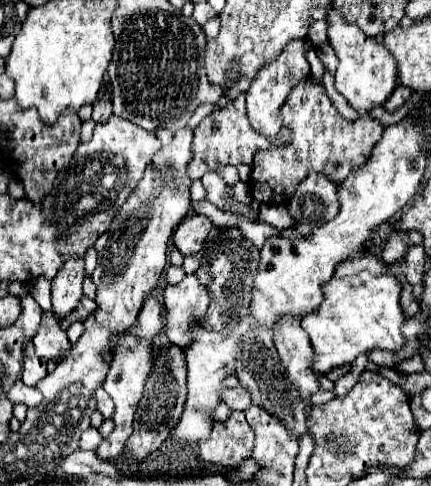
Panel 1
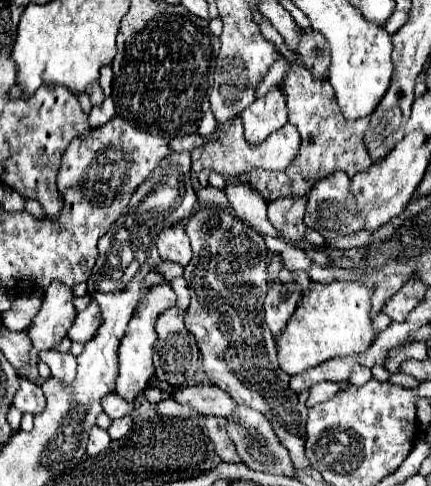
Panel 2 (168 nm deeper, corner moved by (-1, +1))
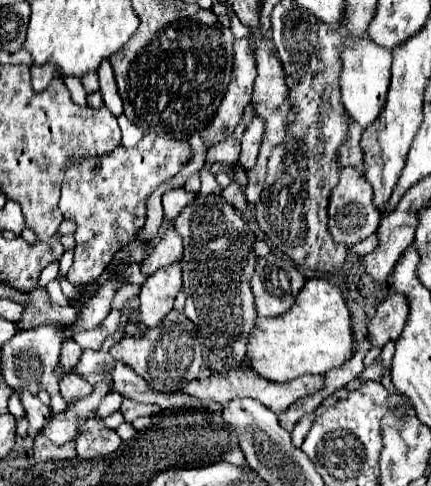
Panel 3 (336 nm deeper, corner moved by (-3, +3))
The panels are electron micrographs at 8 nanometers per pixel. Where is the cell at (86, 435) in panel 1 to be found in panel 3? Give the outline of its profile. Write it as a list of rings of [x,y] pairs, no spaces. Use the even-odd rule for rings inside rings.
[[[90,418],[82,426],[82,432],[76,440],[76,450],[82,460],[92,460],[118,450],[120,442],[120,436],[114,430],[108,430],[100,418]]]

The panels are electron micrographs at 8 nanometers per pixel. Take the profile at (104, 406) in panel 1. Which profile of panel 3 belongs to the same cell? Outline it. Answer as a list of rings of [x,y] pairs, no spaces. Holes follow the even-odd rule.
[[[124,400],[120,412],[124,414],[126,422],[134,422],[138,416],[154,416],[154,414],[160,414],[162,408],[156,406],[156,404],[140,404],[140,402],[134,402],[134,400]]]

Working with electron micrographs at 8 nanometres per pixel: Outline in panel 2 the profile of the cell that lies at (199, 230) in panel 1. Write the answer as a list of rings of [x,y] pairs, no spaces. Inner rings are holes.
[[[178,222],[176,226],[166,228],[160,238],[156,240],[158,252],[164,260],[170,262],[178,262],[182,266],[186,266],[192,258],[192,250],[190,250],[190,242],[188,242],[188,234],[184,230],[184,224]]]

